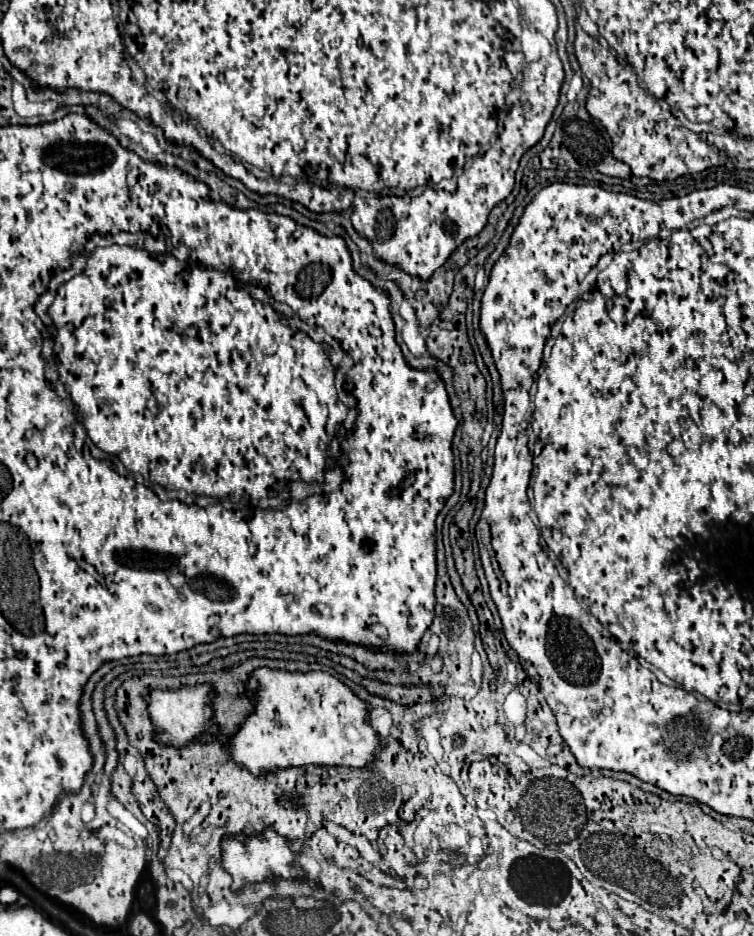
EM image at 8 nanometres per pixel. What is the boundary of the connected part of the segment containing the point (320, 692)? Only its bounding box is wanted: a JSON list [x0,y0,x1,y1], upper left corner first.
[224,668,380,774]

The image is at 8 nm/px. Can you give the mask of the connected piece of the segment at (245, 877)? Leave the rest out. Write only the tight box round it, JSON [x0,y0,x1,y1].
[222,828,302,890]

